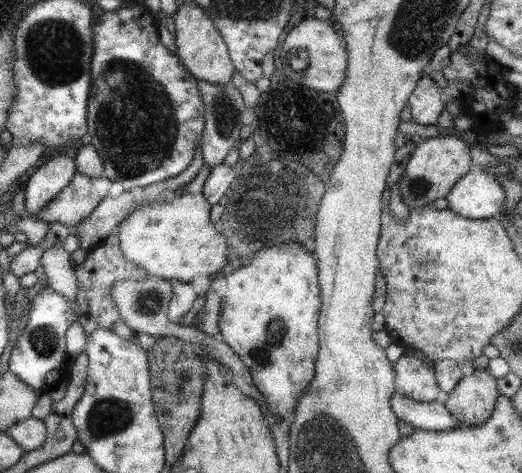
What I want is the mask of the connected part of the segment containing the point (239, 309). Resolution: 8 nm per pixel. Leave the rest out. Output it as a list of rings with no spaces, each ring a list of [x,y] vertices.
[[[298,242],[262,248],[236,271],[226,274],[226,295],[221,298],[218,337],[245,364],[268,410],[287,421],[314,378],[320,350],[318,319],[322,304],[317,262],[314,254]]]

